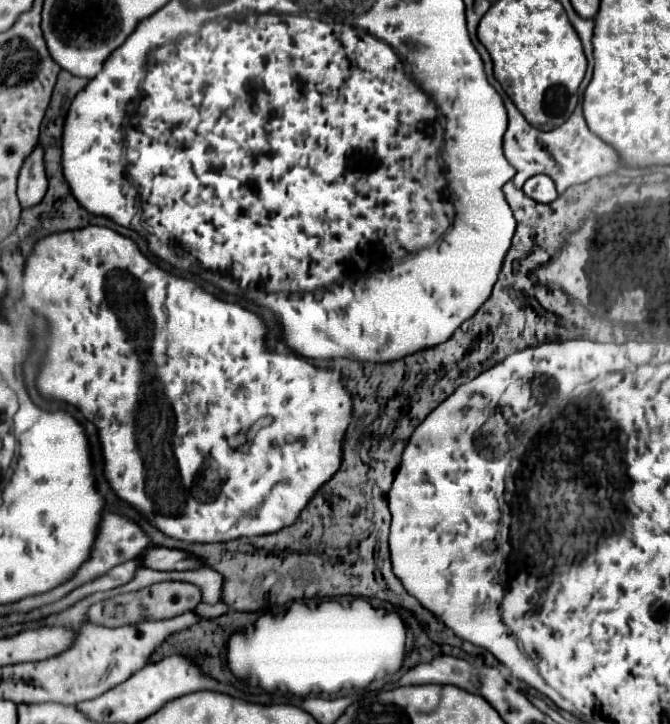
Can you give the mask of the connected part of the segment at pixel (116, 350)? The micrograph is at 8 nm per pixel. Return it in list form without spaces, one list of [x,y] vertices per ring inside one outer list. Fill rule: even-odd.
[[[87,226],[87,230],[71,230],[67,234],[51,234],[51,238],[43,238],[43,242],[35,246],[31,262],[27,262],[23,304],[41,312],[51,324],[51,346],[47,350],[41,376],[37,378],[39,392],[75,404],[83,416],[99,428],[107,482],[121,500],[145,514],[167,536],[185,542],[227,542],[239,536],[261,536],[277,532],[279,528],[293,524],[319,486],[339,470],[341,442],[351,422],[351,396],[339,382],[339,374],[333,370],[313,368],[303,356],[297,356],[287,348],[279,348],[279,354],[267,350],[265,324],[257,314],[241,308],[239,304],[217,300],[215,296],[201,290],[201,286],[195,282],[163,272],[157,264],[143,256],[129,238],[101,226]],[[263,416],[273,418],[270,429],[258,431],[256,442],[249,446],[245,432]],[[275,433],[289,433],[289,436],[297,437],[292,441],[273,442],[264,447],[264,437],[276,436]]]

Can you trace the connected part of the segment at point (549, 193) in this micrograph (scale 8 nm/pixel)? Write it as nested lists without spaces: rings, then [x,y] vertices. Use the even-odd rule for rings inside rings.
[[[531,176],[531,180],[525,182],[523,186],[523,192],[533,198],[535,202],[541,202],[541,204],[551,204],[553,200],[557,200],[557,190],[555,190],[555,184],[549,176]]]

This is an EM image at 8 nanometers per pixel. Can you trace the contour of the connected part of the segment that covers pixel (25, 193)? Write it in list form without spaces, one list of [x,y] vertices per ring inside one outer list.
[[[33,150],[31,156],[25,160],[21,172],[19,172],[19,184],[17,184],[17,198],[21,202],[21,208],[33,208],[37,206],[47,192],[47,178],[43,170],[43,150]]]

